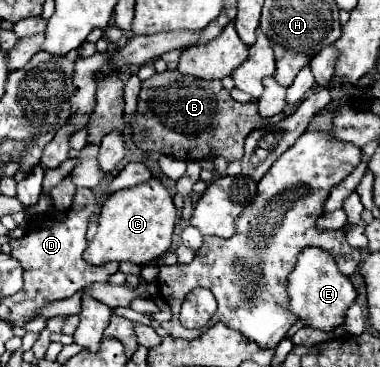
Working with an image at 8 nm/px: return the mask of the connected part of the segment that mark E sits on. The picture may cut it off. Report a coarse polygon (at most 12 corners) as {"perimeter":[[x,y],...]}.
{"perimeter":[[305,247],[289,309],[309,327],[343,323],[357,293],[335,257]]}

